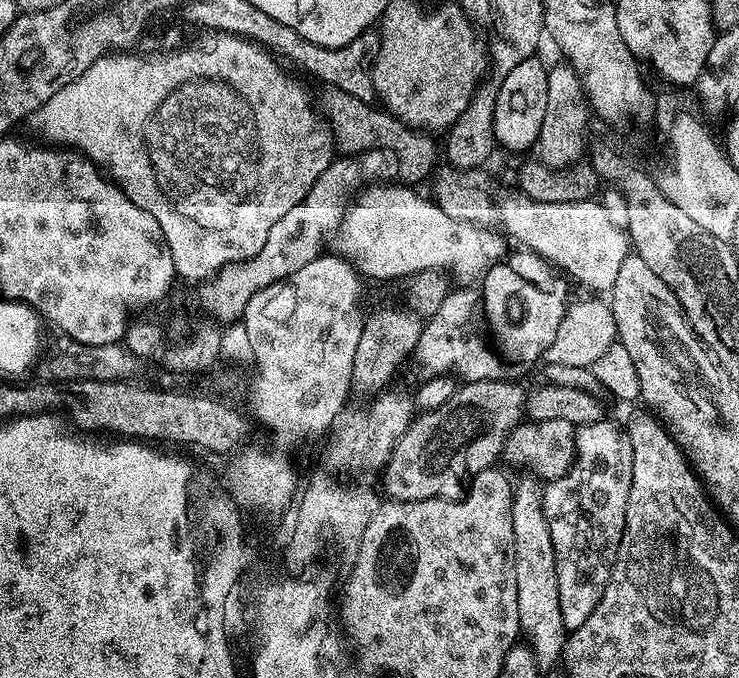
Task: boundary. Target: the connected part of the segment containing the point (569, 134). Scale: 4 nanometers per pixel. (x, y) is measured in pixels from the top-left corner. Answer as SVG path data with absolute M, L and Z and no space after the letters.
M559 62L560 64L551 65L548 68L548 93L546 94L546 115L542 118L542 130L536 139L535 151L538 158L546 166L557 170L571 169L572 165L585 155L586 144L584 148L584 135L588 132L588 116L590 109L588 107L588 98L584 94L584 87L580 81L579 74L572 69L571 64Z

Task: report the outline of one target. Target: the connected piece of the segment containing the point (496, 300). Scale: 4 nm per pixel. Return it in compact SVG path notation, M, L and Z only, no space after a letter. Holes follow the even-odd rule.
M507 262L492 264L484 275L485 281L490 281L490 288L482 295L484 321L493 347L501 352L505 361L512 360L518 364L542 360L547 350L558 334L558 327L565 317L568 298L561 290L546 291L537 288L519 276ZM511 298L519 298L526 324L514 324L508 314L508 304Z

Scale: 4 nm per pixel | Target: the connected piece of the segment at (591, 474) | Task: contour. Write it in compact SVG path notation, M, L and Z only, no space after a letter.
M602 418L593 424L581 424L576 430L576 460L572 469L562 478L547 481L542 488L542 510L546 526L550 526L550 542L554 542L554 558L558 572L558 602L562 606L565 629L582 626L594 606L602 598L610 582L612 567L626 527L626 506L632 481L632 451L630 438L623 427Z

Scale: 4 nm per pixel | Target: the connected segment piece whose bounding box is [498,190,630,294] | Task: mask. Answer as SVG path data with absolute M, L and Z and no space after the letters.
M513 190L505 194L504 201L499 201L498 220L504 223L503 231L509 237L512 235L521 249L536 252L555 269L564 268L566 275L573 276L582 287L589 288L592 294L604 294L611 290L614 278L618 278L618 269L630 255L627 231L610 222L601 201L596 198L574 202L534 202L534 198L526 198L522 192Z

